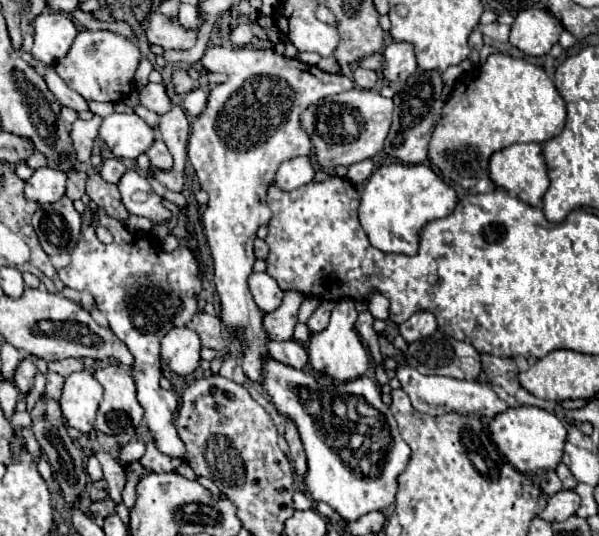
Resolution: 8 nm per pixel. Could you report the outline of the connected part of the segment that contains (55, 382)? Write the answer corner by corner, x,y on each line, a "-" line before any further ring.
48,373
48,383
46,383
46,397
58,401
62,395
62,385
64,385
64,377
60,377
58,373

